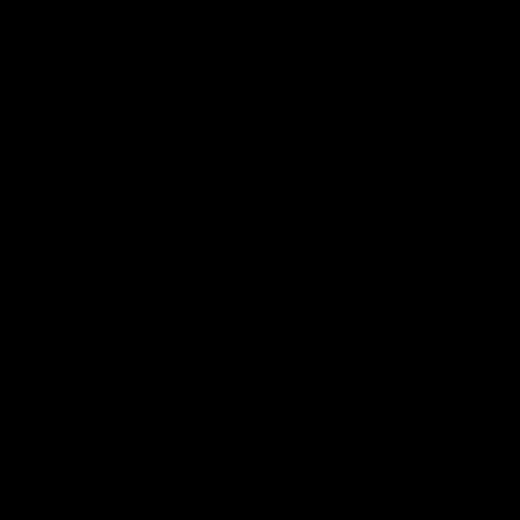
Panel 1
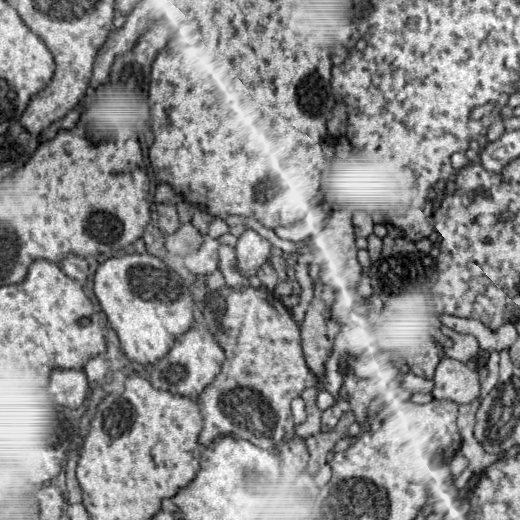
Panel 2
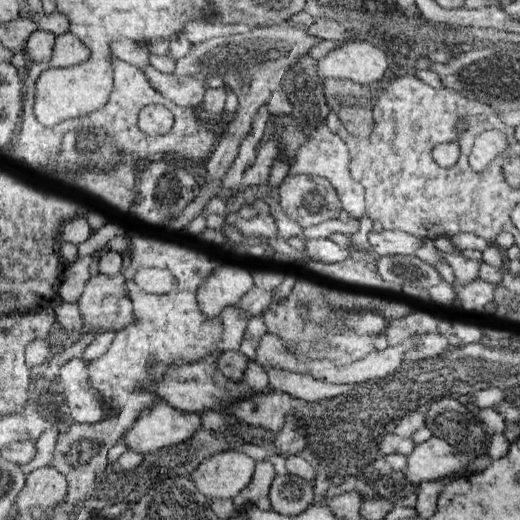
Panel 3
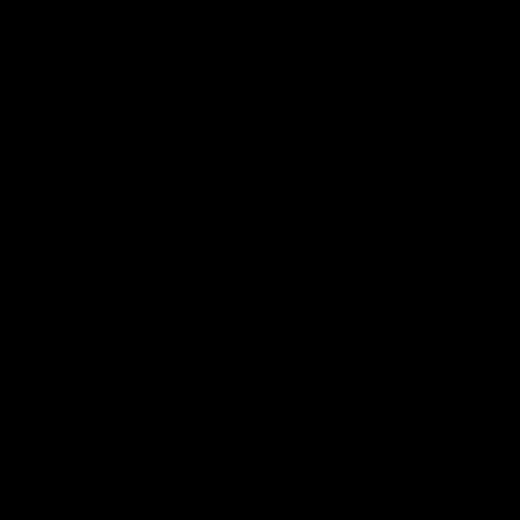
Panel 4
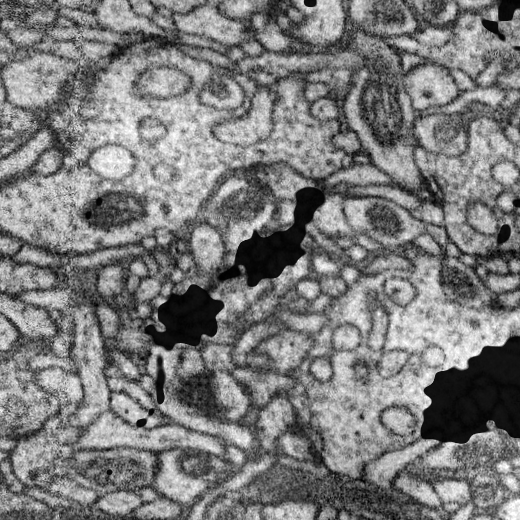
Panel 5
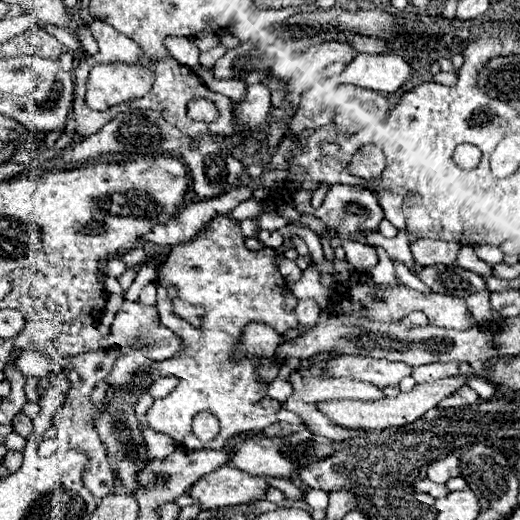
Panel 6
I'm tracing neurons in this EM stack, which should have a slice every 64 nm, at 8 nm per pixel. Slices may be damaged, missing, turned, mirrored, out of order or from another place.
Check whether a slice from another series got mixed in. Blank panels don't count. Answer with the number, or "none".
2

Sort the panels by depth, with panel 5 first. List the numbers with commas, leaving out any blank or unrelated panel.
5, 3, 6

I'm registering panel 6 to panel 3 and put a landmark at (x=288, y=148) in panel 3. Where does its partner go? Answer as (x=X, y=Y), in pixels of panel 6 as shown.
(x=324, y=159)

